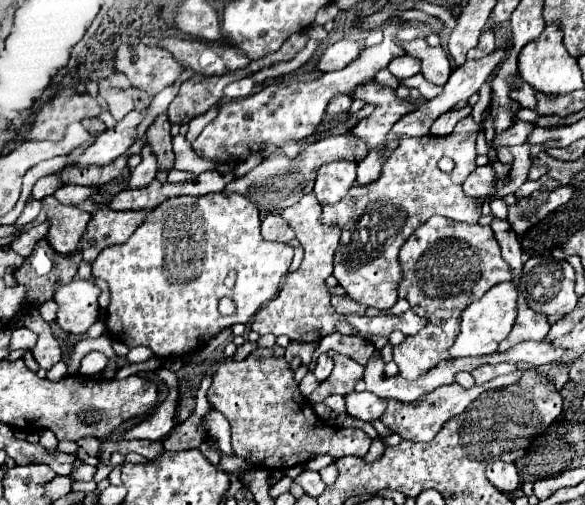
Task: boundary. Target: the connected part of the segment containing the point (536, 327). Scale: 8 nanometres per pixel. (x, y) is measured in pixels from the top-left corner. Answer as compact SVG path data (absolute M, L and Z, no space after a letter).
M519 294L519 314L515 320L513 330L509 332L509 336L499 344L499 352L509 350L511 346L525 342L525 340L545 340L549 332L549 322L545 316L533 312L527 306L527 300L523 294Z

